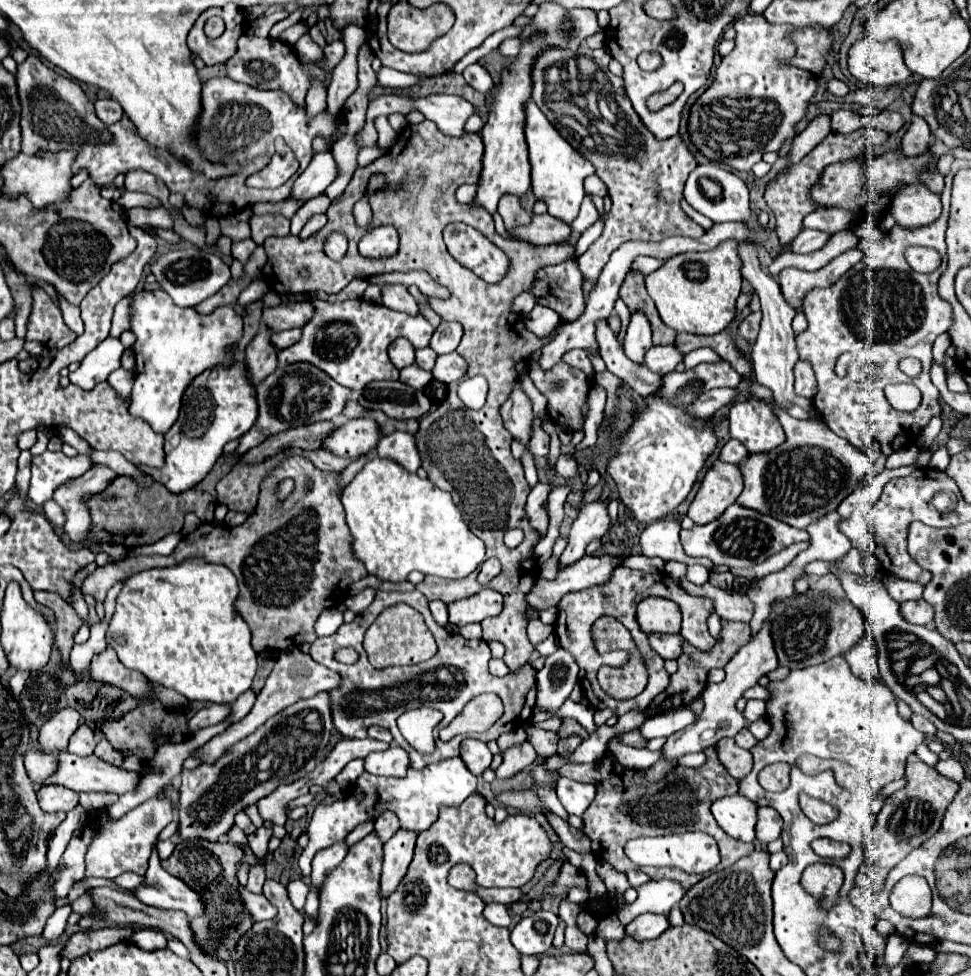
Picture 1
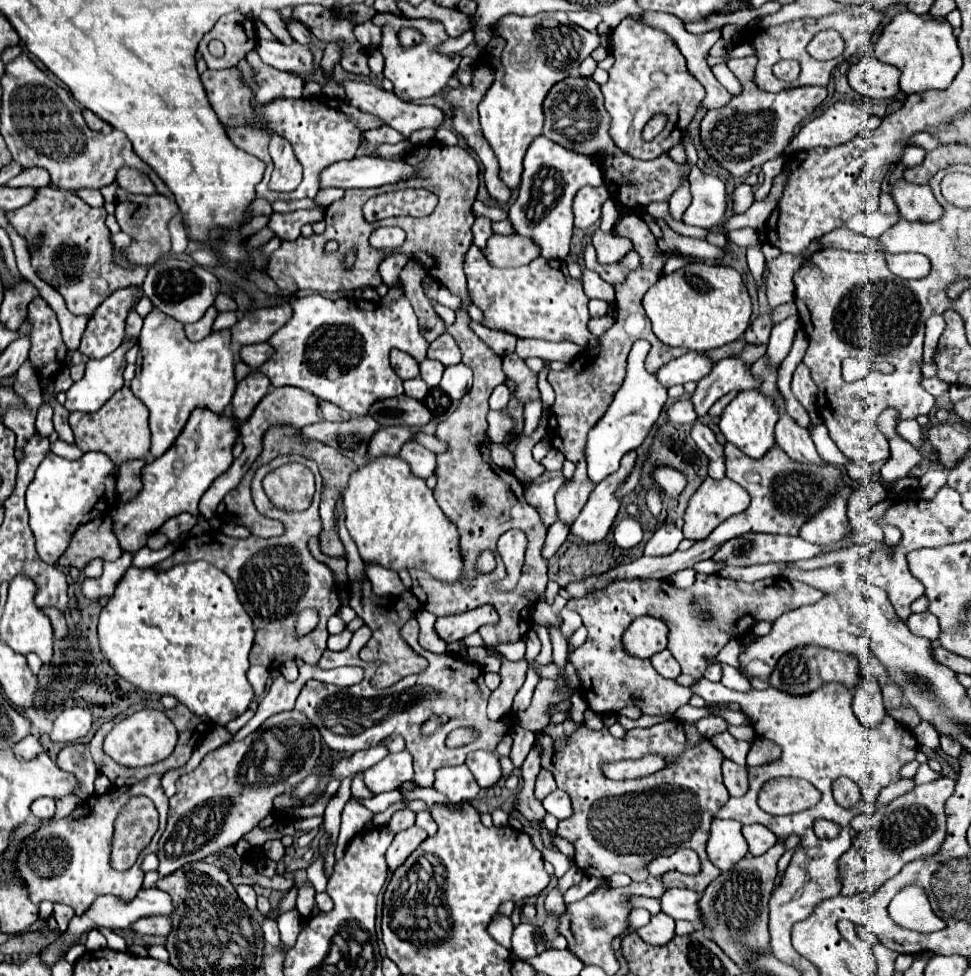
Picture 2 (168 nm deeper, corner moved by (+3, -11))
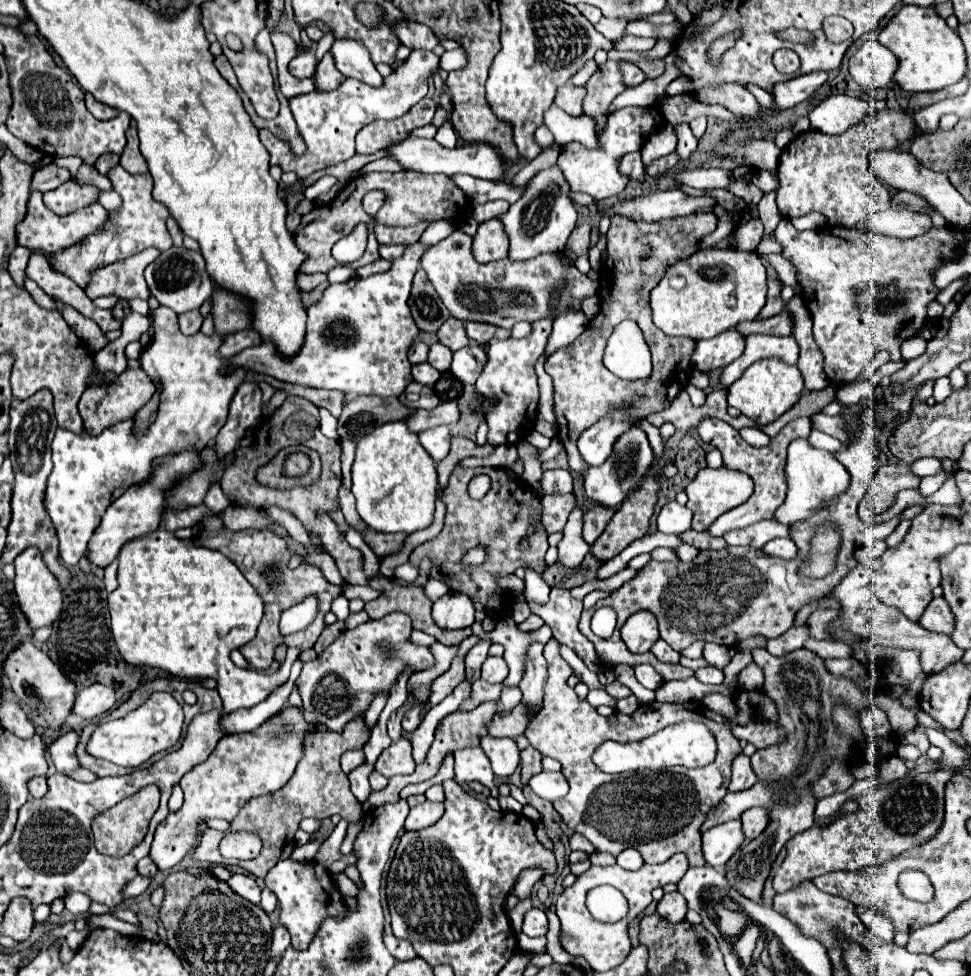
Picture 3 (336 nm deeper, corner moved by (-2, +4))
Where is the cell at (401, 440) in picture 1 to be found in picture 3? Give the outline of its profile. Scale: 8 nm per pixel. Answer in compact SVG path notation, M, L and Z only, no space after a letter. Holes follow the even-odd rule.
M438 426L438 428L430 428L418 434L420 442L424 446L424 450L436 460L440 462L442 458L446 458L448 450L450 450L450 430L448 426Z

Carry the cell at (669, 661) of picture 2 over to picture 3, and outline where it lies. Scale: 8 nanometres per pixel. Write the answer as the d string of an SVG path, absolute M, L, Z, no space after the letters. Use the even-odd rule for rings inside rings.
M658 640L652 648L650 648L650 652L660 660L660 662L670 662L670 664L676 664L678 660L680 660L680 654L678 652L674 652L664 640Z

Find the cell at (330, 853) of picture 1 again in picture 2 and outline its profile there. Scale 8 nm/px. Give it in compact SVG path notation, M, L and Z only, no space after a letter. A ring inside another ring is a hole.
M351 797L343 809L343 817L341 817L341 829L339 829L339 837L335 843L335 859L339 861L345 851L349 841L359 835L363 831L363 827L373 821L373 813L363 805L361 799Z

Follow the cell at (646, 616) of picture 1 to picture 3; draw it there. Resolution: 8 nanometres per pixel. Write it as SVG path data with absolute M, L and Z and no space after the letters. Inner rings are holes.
M642 610L642 612L636 612L632 614L626 624L622 626L622 640L624 644L628 646L630 652L634 654L644 654L652 648L652 644L660 638L658 634L658 622L656 618Z

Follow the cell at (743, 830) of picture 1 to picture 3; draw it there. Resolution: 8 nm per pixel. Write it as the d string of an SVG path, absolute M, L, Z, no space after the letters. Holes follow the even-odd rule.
M732 820L710 828L702 834L702 852L708 866L724 866L742 846L744 834L740 820Z

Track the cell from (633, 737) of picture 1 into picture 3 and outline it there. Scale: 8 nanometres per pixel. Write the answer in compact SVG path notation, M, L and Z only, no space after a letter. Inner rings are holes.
M550 638L546 642L546 646L544 646L544 658L548 662L548 678L546 678L546 684L544 684L544 708L530 722L530 726L524 732L524 736L530 740L530 744L542 756L556 758L562 764L562 774L566 776L566 780L570 784L570 792L562 800L554 800L554 808L562 816L562 820L574 832L578 832L584 838L588 838L598 852L608 852L612 856L618 856L626 848L636 848L642 854L642 858L644 858L646 864L662 864L668 858L672 858L674 854L684 852L688 856L688 860L690 860L690 866L704 866L706 862L704 862L702 848L700 848L700 844L702 844L700 842L700 838L702 838L700 826L706 820L706 814L710 812L710 808L714 808L716 804L720 804L720 800L726 796L732 760L734 760L734 756L742 754L740 742L728 730L728 720L724 716L708 710L698 700L680 702L680 704L650 702L650 704L640 704L640 708L632 716L614 712L612 716L604 718L604 716L600 716L596 712L596 708L592 708L586 700L578 698L578 694L572 688L568 688L566 680L572 676L572 668L560 656L560 642L556 638ZM684 720L702 722L716 736L718 754L716 754L716 760L712 764L708 764L704 768L696 768L696 770L690 770L690 768L672 768L672 772L604 774L592 762L592 752L596 750L596 744L602 744L606 740L614 740L614 742L622 742L622 744L626 744L626 742L638 742L638 740L644 740L646 736L656 734L658 730L666 728L668 724L676 724L676 722L684 722Z

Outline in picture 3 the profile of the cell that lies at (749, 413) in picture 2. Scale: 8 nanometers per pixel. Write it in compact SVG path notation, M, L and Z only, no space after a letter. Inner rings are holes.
M766 358L754 362L742 378L728 388L728 404L736 406L742 414L752 418L756 424L768 424L780 418L790 406L794 406L804 394L804 378L796 366L790 366L778 358Z

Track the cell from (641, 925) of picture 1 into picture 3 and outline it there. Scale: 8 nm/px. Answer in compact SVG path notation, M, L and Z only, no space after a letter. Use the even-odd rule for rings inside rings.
M680 892L664 894L664 898L658 902L658 914L670 922L682 922L686 912L688 912L688 906Z

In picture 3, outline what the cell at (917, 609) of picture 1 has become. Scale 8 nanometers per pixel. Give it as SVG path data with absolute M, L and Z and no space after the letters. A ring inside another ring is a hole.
M934 598L926 612L920 618L920 626L930 630L930 632L938 632L938 634L952 634L954 630L954 614L950 610L950 606L946 604L946 598Z

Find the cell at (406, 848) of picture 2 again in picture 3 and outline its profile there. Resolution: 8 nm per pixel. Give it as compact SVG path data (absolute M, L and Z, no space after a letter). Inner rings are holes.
M422 802L418 804L416 808L410 808L410 814L406 818L406 824L404 824L404 830L420 830L420 828L426 828L434 822L438 822L444 814L444 804L438 804L438 802Z

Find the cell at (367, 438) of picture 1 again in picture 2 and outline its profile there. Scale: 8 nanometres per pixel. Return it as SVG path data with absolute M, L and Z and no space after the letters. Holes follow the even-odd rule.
M381 427L369 441L369 453L365 459L377 459L383 455L397 455L405 441L411 441L415 429L411 427Z

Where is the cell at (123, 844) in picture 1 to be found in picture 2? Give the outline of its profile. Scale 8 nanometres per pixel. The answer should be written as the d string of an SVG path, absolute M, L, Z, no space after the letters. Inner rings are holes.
M149 775L147 779L135 783L117 801L109 801L105 795L93 795L83 805L73 809L71 815L67 815L65 819L43 821L41 829L23 841L23 847L19 849L19 859L17 859L17 869L29 889L31 901L37 905L43 899L49 899L51 903L65 903L65 905L73 907L77 915L85 913L97 895L117 895L123 901L131 901L133 895L137 895L137 891L143 885L145 873L141 869L141 863L147 853L157 851L159 839L161 839L161 835L165 831L165 823L167 823L169 799L165 797L165 793L161 789L159 779L161 779L161 775ZM135 795L145 795L155 803L161 825L153 836L153 841L147 845L143 855L139 855L139 859L135 861L135 865L131 869L113 871L113 867L109 863L109 843L113 841L115 819L117 819L121 807L127 805L127 801Z

